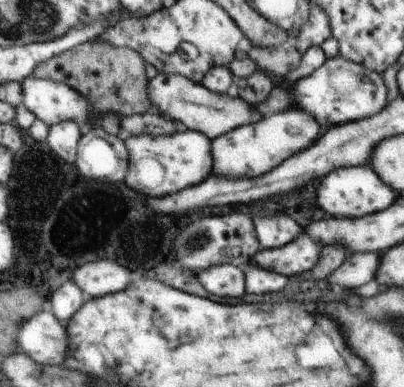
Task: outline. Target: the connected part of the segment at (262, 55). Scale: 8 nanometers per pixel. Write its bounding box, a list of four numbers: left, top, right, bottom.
[248,40,302,77]

